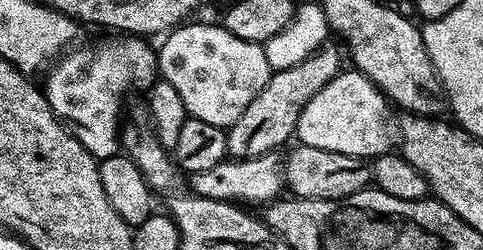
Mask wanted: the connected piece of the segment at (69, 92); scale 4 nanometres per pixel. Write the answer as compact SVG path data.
M113 33L108 37L110 39L101 39L86 47L66 50L48 68L43 82L50 109L77 138L79 145L98 161L118 154L121 102L125 94L136 87L147 89L159 75L157 51L149 48L144 38L128 33Z

